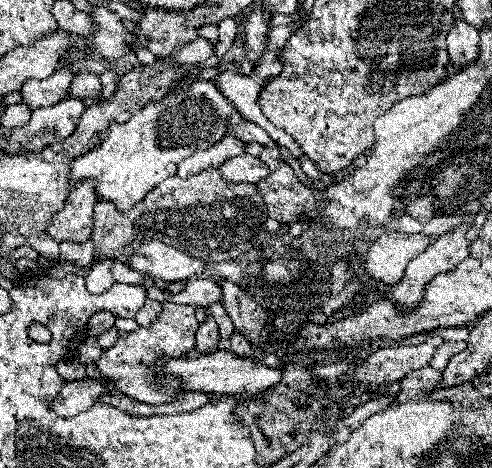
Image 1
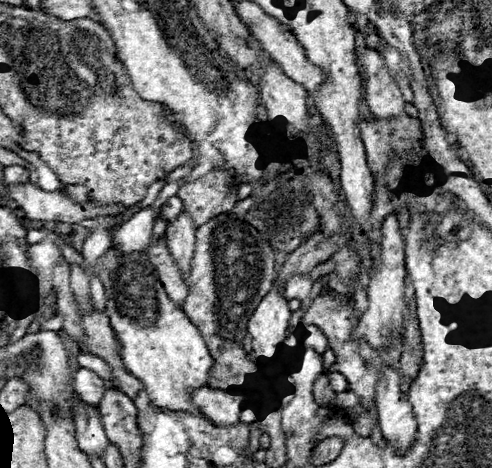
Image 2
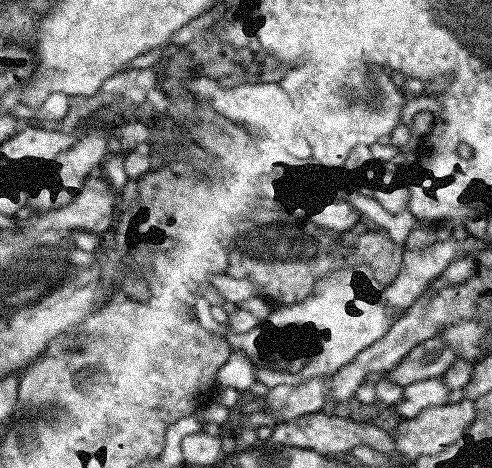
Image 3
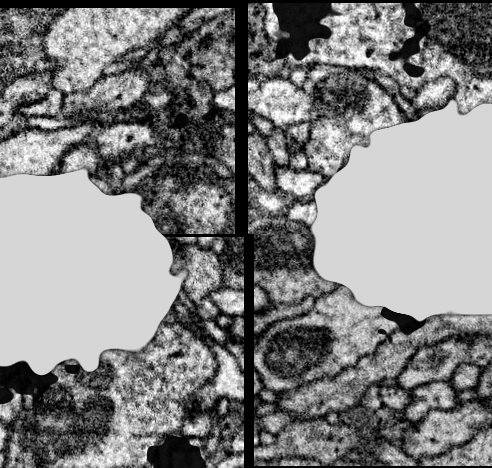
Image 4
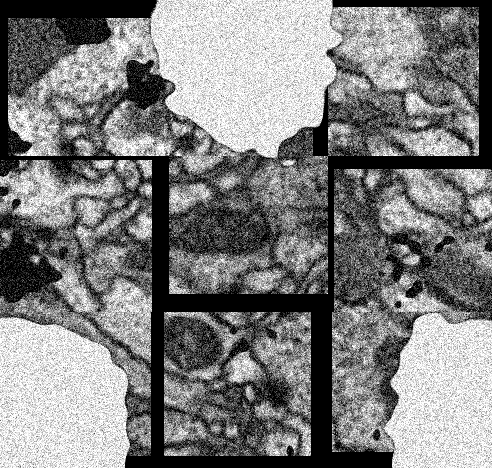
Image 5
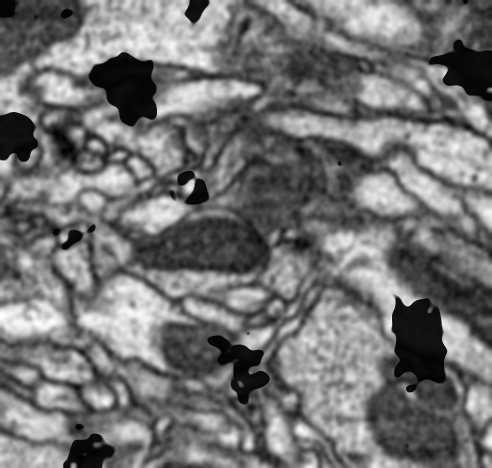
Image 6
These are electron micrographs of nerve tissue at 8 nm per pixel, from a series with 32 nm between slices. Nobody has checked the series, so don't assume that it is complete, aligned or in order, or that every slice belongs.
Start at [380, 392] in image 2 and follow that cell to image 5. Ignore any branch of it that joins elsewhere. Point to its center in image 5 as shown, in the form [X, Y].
[65, 109]

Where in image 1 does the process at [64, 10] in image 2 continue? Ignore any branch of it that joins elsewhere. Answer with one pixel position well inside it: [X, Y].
[462, 42]

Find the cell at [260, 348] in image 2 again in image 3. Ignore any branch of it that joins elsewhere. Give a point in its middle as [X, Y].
[332, 214]

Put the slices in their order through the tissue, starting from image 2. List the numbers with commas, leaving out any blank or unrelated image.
2, 6, 1, 4, 5, 3

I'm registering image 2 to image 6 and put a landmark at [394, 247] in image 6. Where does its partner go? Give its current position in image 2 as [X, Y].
[229, 85]

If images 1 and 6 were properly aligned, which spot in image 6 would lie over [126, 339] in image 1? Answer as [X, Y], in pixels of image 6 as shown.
[114, 142]

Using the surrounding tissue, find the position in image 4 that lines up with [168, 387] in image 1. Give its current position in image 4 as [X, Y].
[342, 93]

